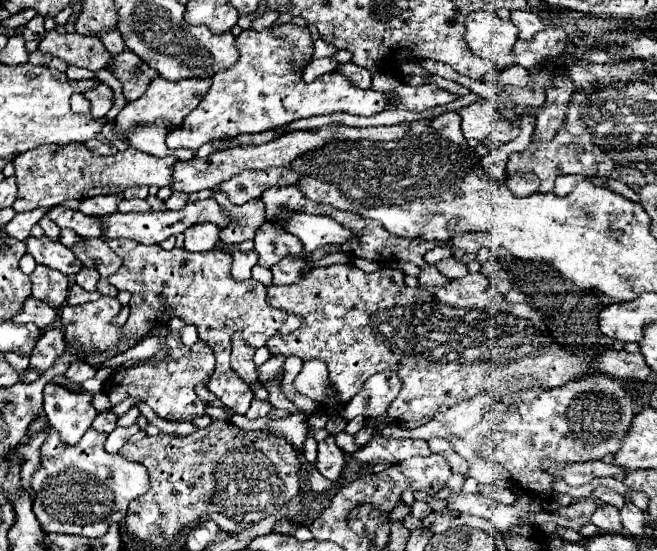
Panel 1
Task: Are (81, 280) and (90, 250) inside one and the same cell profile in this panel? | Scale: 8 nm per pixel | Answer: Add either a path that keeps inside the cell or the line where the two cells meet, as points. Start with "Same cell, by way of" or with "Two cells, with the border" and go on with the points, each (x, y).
Two cells, with the border (84, 266), (96, 269), (100, 273), (101, 277)

